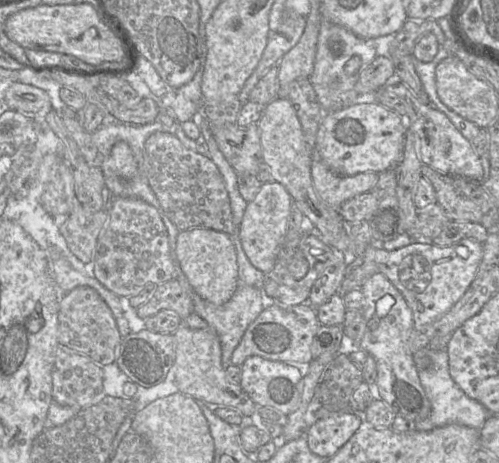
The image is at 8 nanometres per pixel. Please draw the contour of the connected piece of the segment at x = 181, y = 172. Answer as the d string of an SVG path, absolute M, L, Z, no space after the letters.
M155 132L145 142L143 163L149 185L166 216L180 231L206 228L237 233L224 180L213 161L183 146L169 132Z

